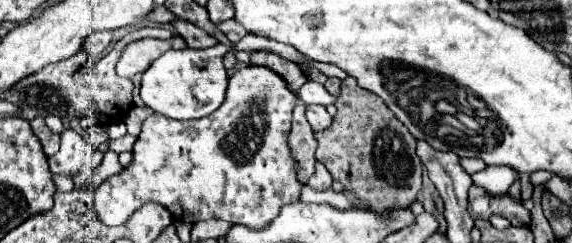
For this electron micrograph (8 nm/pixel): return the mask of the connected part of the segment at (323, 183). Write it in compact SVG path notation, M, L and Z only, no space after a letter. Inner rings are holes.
M317 162L311 180L307 180L307 186L315 188L315 190L329 190L329 188L331 188L331 182L333 182L333 180L331 180L329 170L327 170L321 162Z

